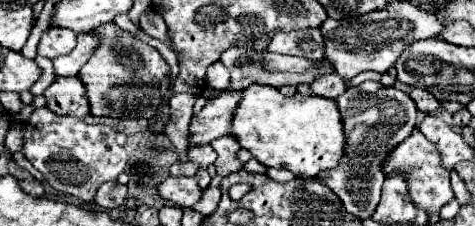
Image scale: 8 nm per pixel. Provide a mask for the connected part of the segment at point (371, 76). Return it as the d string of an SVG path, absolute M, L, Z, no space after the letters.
M364 71L358 74L354 79L346 81L346 87L355 87L367 80L379 81L383 74L374 71Z

